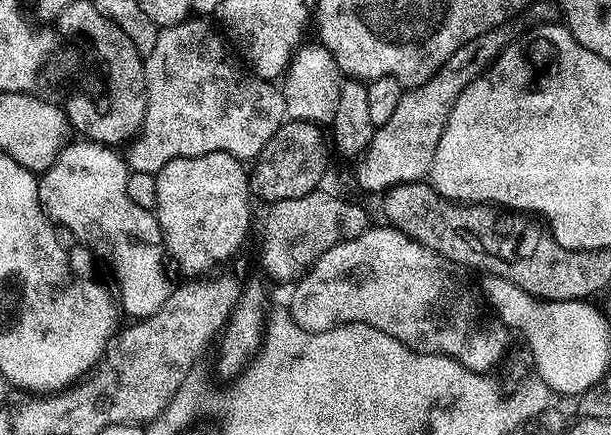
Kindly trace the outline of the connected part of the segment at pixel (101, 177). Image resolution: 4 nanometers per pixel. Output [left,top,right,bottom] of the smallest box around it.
[37,140,171,320]

